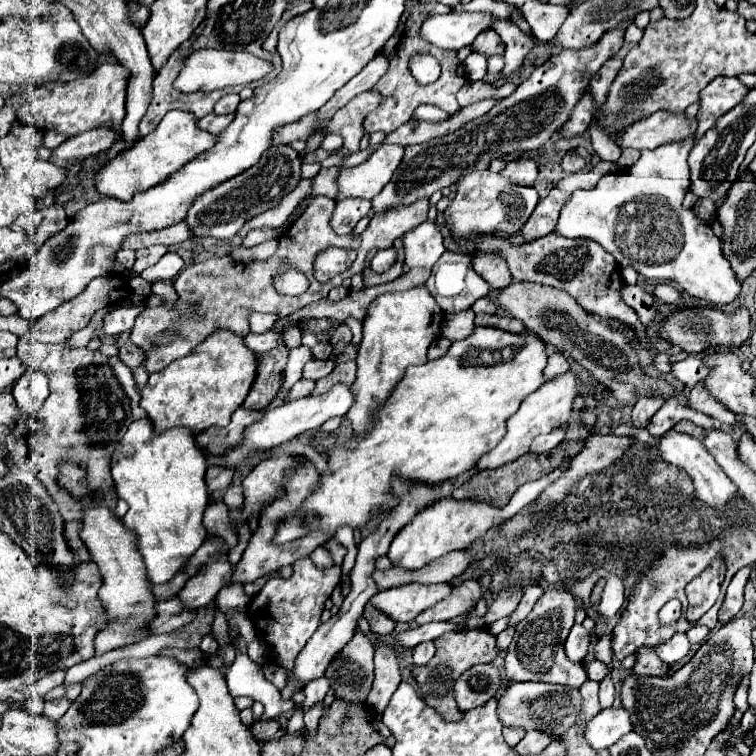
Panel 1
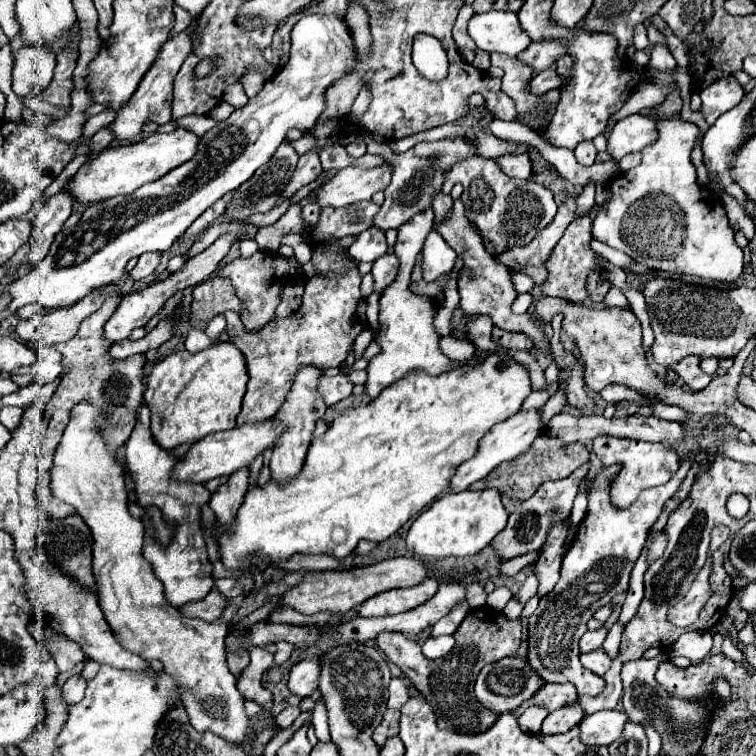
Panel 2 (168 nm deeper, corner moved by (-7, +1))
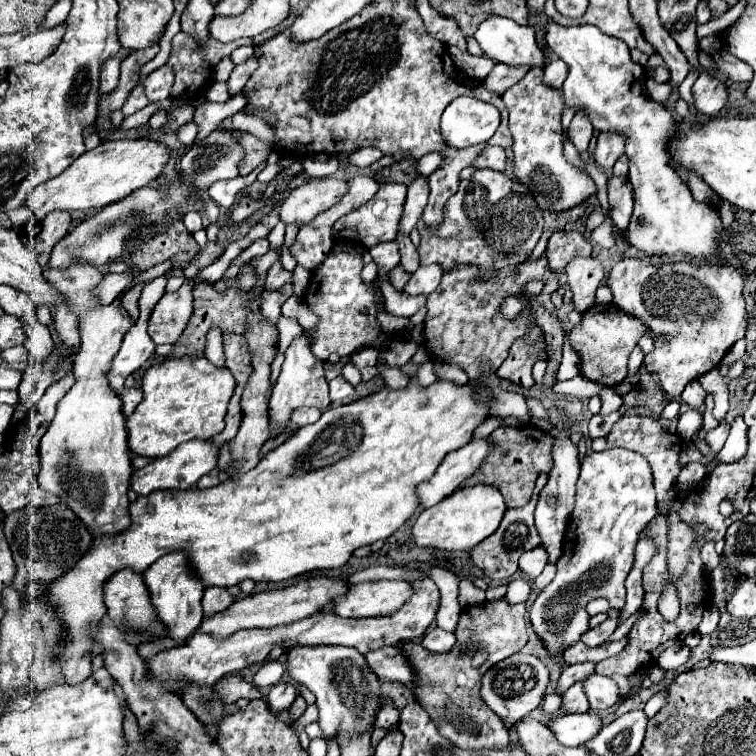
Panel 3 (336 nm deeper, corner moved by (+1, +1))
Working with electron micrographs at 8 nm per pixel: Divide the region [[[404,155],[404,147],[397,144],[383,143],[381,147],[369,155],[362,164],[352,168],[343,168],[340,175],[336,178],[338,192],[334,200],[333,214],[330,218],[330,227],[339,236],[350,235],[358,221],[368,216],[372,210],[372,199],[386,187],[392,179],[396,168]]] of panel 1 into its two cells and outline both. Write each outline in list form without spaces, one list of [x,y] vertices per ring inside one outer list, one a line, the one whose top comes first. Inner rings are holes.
[[[383,143],[362,164],[343,168],[336,178],[338,192],[334,201],[348,198],[372,200],[392,179],[404,155],[404,147]]]
[[[348,198],[345,201],[334,201],[330,227],[339,236],[350,235],[358,221],[368,216],[372,210],[372,201],[363,198]]]

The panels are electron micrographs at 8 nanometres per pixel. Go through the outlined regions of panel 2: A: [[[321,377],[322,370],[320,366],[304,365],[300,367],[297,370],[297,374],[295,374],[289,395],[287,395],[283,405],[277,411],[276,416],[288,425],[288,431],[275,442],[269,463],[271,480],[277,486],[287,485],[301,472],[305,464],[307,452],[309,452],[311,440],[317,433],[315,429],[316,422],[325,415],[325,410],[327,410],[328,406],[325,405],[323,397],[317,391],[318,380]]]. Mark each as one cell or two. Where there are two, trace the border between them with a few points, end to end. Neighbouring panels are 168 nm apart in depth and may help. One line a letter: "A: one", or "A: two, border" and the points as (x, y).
A: one

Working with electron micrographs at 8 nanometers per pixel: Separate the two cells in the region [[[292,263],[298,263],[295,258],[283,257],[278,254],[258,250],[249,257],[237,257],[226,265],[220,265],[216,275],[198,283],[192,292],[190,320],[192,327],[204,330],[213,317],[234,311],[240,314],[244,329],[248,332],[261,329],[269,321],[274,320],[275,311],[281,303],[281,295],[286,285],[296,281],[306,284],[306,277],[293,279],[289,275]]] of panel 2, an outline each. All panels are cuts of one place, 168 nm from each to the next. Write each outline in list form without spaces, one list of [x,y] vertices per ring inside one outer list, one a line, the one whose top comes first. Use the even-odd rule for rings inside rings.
[[[258,250],[249,257],[237,257],[226,265],[220,265],[216,275],[224,279],[229,279],[236,291],[237,298],[241,301],[242,310],[240,319],[243,322],[244,329],[248,332],[261,329],[269,321],[274,320],[275,311],[281,303],[281,295],[286,285],[296,281],[306,284],[306,277],[301,276],[293,279],[289,275],[292,263],[298,263],[295,258],[283,257],[278,254]]]
[[[217,275],[198,283],[192,295],[190,325],[193,328],[204,330],[213,317],[229,311],[240,314],[242,310],[241,301],[231,281]]]

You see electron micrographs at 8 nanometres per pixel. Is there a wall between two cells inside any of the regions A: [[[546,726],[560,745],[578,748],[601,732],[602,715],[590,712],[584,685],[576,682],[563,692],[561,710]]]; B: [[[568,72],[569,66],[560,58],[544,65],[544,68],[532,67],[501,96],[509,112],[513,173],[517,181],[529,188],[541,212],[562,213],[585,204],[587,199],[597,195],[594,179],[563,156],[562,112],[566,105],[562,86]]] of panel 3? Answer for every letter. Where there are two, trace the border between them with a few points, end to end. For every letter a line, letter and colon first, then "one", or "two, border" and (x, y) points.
A: two, border (560, 712), (575, 713), (589, 712)
B: two, border (543, 68), (542, 81), (549, 86), (561, 88)

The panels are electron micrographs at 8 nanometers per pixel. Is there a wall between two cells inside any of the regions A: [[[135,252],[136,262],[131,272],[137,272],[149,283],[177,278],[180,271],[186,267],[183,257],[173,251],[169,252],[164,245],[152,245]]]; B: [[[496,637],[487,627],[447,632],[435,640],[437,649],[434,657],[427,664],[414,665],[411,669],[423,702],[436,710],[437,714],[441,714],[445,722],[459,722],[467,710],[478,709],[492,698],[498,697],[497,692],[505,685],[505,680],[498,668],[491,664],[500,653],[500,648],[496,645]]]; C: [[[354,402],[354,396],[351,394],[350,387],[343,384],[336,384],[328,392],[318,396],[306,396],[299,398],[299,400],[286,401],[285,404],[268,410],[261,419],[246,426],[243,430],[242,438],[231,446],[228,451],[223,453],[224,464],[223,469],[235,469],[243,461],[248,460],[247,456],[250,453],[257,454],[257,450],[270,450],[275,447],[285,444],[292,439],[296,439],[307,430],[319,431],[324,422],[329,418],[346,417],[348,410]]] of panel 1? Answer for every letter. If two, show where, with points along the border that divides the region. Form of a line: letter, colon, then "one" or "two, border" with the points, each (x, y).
A: two, border (168, 252), (152, 265), (146, 267), (140, 274)
B: two, border (490, 663), (475, 663), (455, 682), (453, 689), (454, 698), (457, 705), (464, 712)
C: one

